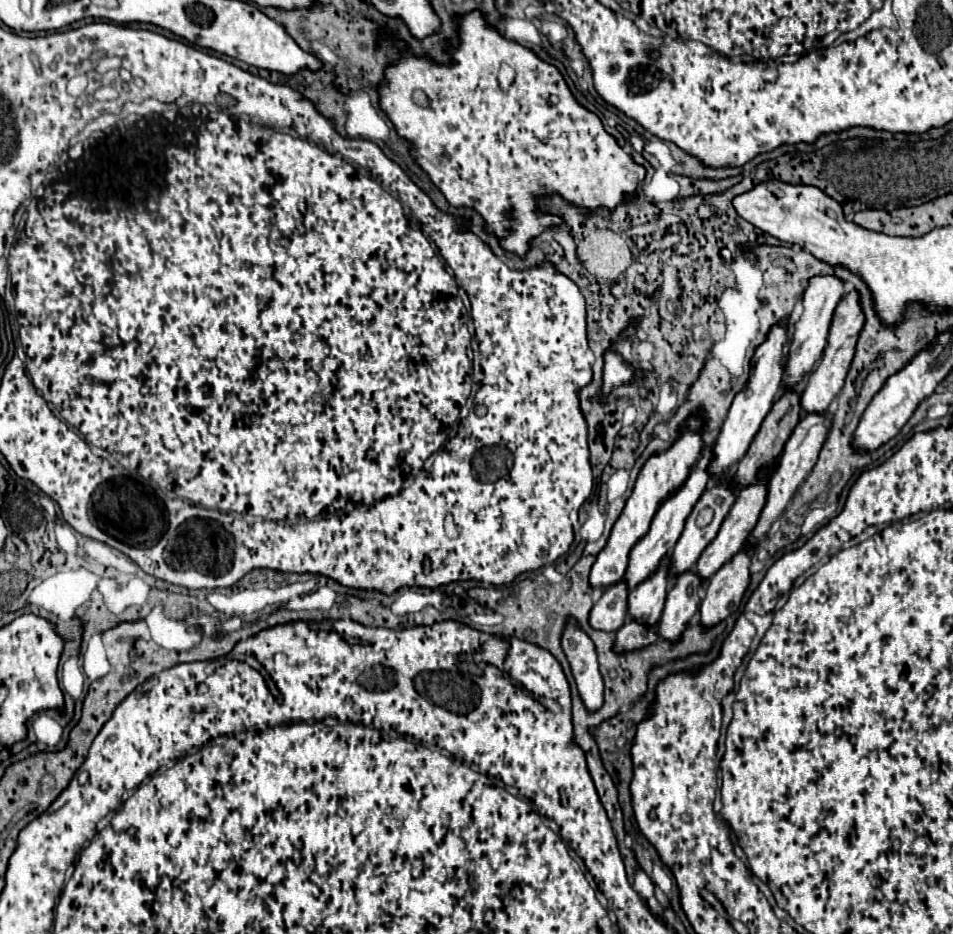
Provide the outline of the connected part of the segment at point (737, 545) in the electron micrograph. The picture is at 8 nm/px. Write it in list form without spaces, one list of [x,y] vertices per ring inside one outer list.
[[[759,482],[759,486],[747,486],[747,490],[739,490],[735,504],[731,506],[727,518],[723,520],[723,524],[719,528],[719,534],[703,550],[701,558],[697,560],[695,570],[703,578],[703,582],[707,582],[725,562],[729,562],[733,558],[733,554],[737,554],[745,546],[747,534],[751,534],[751,530],[755,528],[755,522],[759,520],[759,510],[763,510],[763,502],[767,502],[767,482]]]

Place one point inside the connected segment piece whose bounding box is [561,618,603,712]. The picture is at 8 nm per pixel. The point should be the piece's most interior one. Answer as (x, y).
(578, 648)

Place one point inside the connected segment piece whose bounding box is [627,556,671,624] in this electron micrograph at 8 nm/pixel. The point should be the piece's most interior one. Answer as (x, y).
(645, 602)

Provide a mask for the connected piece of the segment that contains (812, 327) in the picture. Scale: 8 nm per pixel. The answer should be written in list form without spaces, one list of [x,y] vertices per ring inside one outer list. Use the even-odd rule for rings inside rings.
[[[815,276],[809,278],[805,294],[803,294],[803,314],[801,318],[795,322],[793,332],[791,332],[791,344],[787,350],[787,364],[785,364],[785,382],[783,388],[795,388],[797,384],[805,382],[811,374],[811,370],[815,368],[817,360],[821,358],[825,344],[827,344],[827,334],[829,334],[829,326],[831,326],[831,318],[835,312],[835,306],[839,304],[839,300],[843,298],[843,280],[835,278],[835,276]]]

